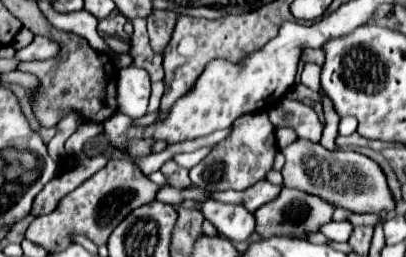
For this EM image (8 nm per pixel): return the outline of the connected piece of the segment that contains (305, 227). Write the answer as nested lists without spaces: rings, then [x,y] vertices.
[[[282,188],[276,200],[264,204],[254,212],[256,218],[256,232],[260,238],[272,238],[272,236],[284,236],[284,238],[308,238],[310,234],[320,232],[320,228],[328,222],[332,222],[336,206],[320,196],[306,194],[302,190],[290,190]]]

